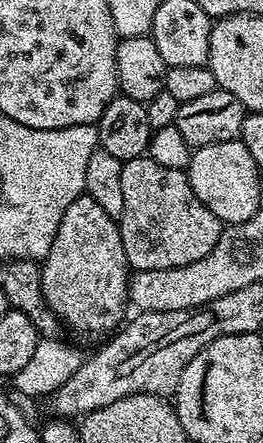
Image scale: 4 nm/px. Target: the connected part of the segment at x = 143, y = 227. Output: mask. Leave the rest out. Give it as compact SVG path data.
M147 154L122 163L122 214L118 223L129 269L137 272L190 266L214 250L222 231L222 221L194 194L187 171L158 166Z

